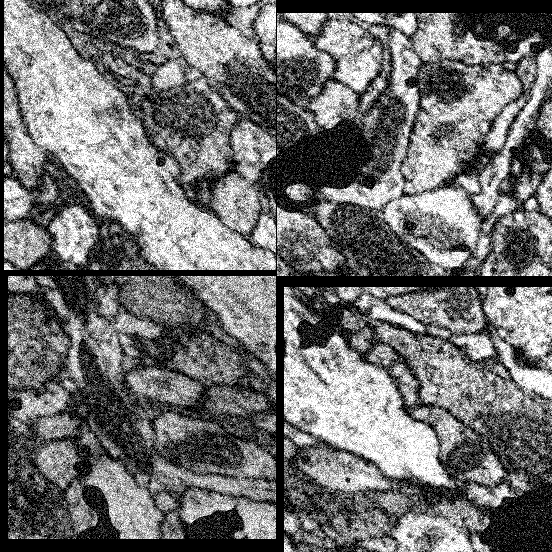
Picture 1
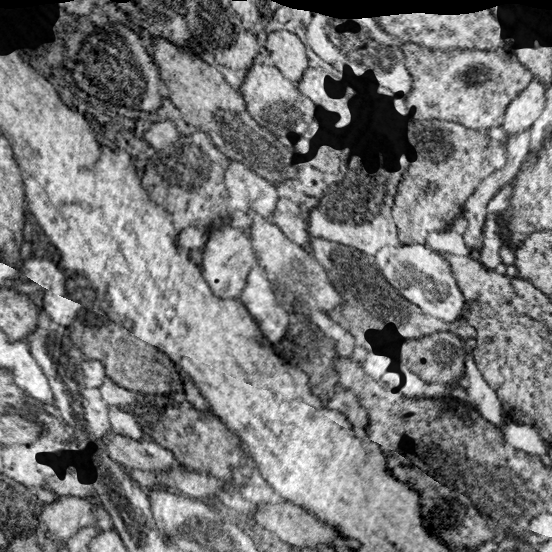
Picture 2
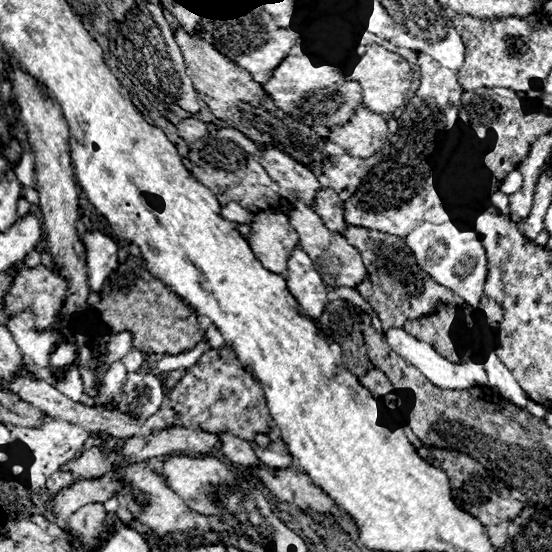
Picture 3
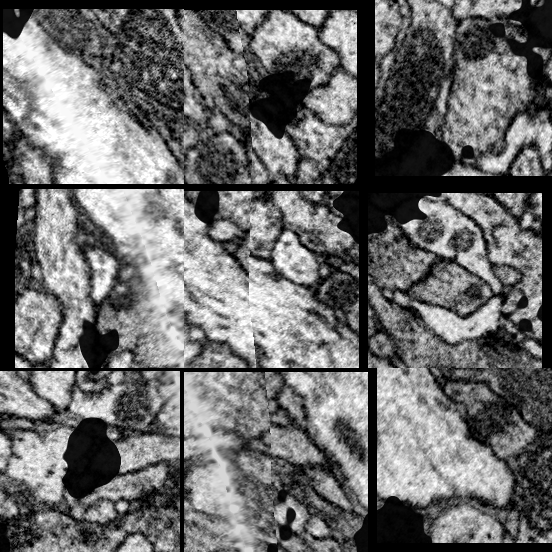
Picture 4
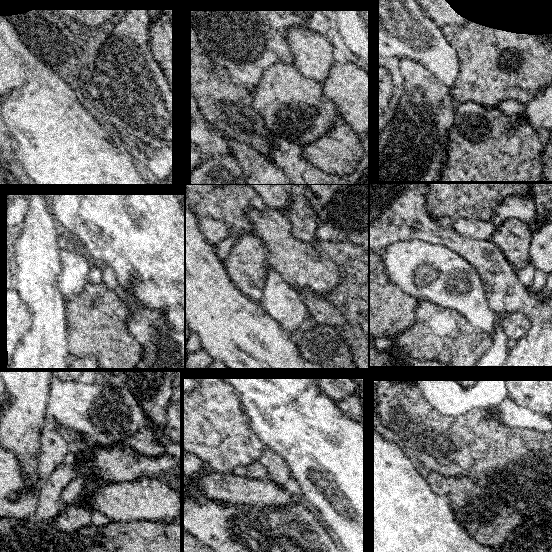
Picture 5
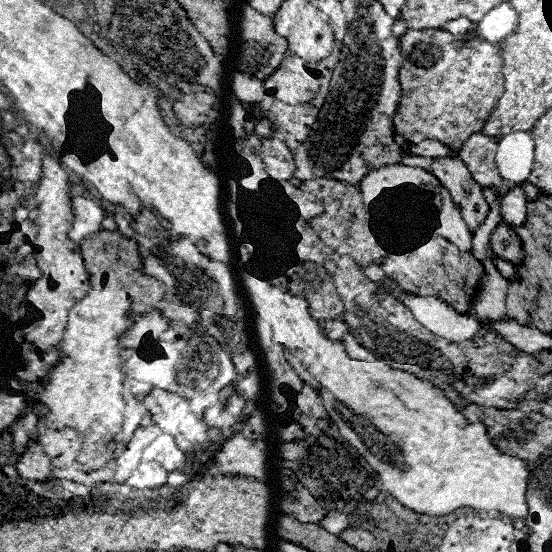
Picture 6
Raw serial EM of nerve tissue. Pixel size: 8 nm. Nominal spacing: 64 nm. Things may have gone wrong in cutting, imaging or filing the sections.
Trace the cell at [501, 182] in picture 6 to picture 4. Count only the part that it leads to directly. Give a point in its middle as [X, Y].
[528, 169]

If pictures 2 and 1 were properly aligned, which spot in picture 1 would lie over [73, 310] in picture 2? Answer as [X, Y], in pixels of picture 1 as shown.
[82, 245]

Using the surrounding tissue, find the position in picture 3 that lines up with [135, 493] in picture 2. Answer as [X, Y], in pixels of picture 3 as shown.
[141, 462]

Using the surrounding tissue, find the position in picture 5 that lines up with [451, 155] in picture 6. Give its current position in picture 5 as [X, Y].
[484, 241]

